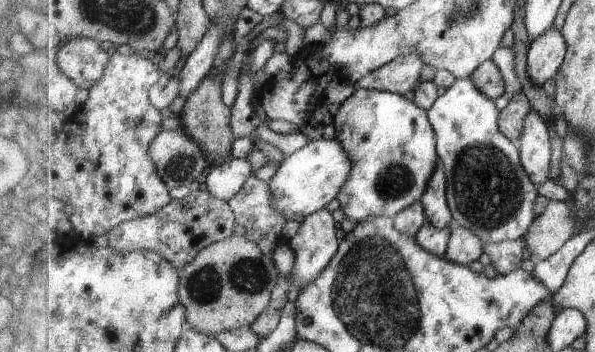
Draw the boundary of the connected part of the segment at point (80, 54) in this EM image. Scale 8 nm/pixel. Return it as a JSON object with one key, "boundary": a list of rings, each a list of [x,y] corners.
{"boundary":[[[76,36],[61,40],[60,48],[59,69],[80,87],[84,96],[103,79],[109,54],[102,50],[101,42]]]}

